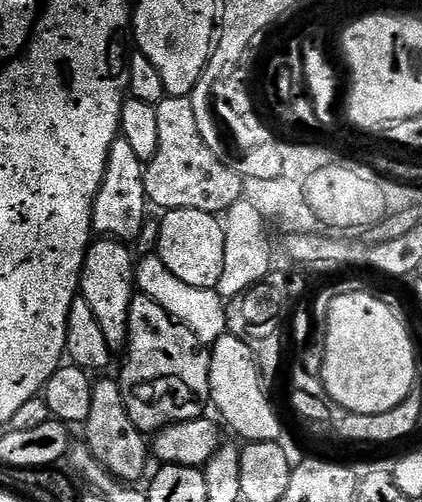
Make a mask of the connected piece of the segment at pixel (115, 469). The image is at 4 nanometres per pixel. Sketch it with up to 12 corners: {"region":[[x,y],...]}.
{"region":[[97,378],[83,442],[115,479],[139,484],[150,443],[115,378]]}

